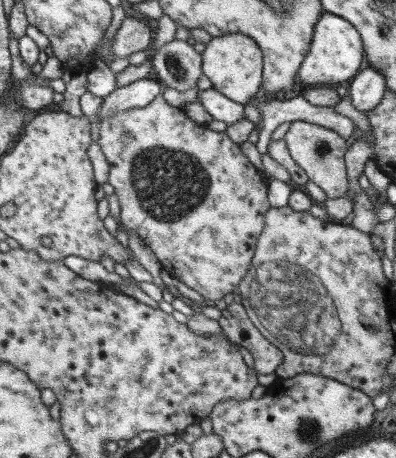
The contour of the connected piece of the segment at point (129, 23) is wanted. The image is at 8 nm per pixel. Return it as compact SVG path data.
M127 16L117 30L114 40L112 41L110 59L128 58L135 52L145 51L152 44L151 30L147 26L147 20L142 17Z

